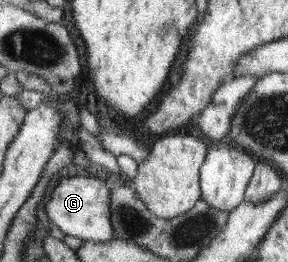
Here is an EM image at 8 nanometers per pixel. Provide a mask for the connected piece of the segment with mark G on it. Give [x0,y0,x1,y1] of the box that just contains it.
[43,175,115,242]

